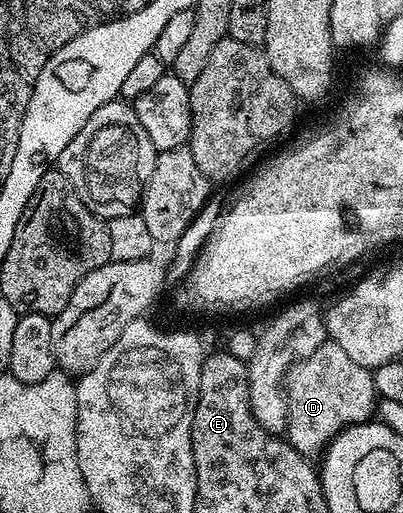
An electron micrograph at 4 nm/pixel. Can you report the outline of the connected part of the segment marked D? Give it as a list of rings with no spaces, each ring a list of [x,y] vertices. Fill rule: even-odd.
[[[332,342],[319,346],[319,350],[315,350],[315,354],[297,361],[289,369],[285,376],[285,397],[289,403],[289,422],[287,425],[289,445],[300,456],[306,458],[320,457],[329,447],[329,443],[345,428],[350,428],[353,424],[372,421],[379,401],[379,395],[373,381],[373,372],[351,362],[347,350],[343,350],[343,346]]]

